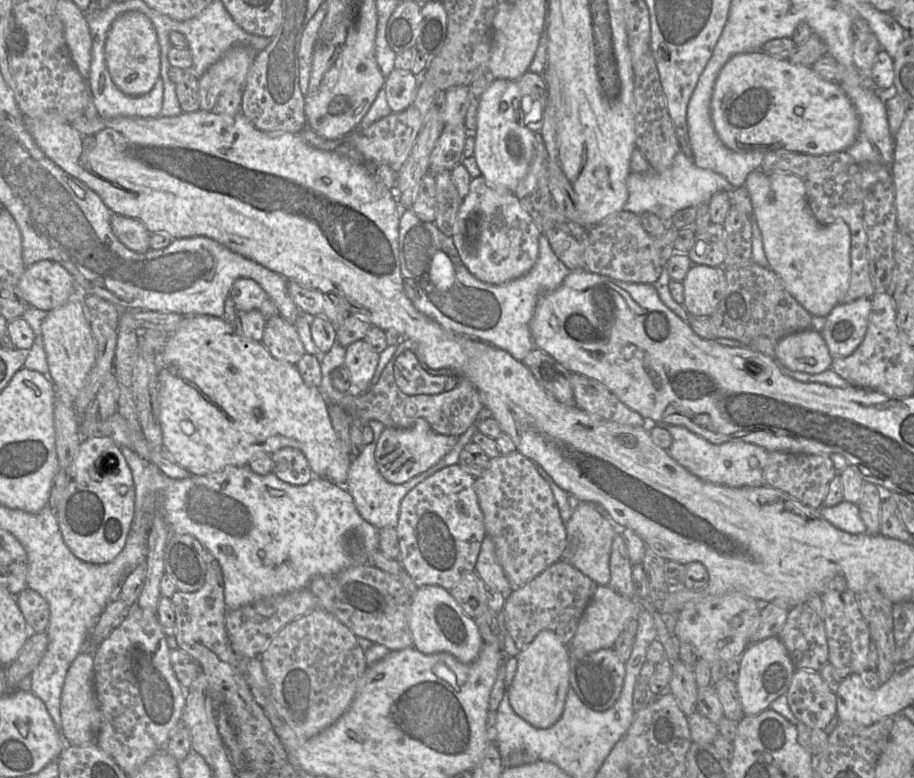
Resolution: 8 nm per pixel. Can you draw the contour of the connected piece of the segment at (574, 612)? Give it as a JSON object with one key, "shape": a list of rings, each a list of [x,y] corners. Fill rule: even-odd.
{"shape":[[[559,560],[519,589],[507,594],[501,614],[503,630],[511,635],[519,651],[523,651],[544,630],[555,632],[568,646],[597,587],[593,580],[570,562]]]}

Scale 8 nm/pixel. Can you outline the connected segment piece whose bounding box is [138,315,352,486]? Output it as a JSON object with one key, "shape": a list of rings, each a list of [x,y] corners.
{"shape":[[[184,315],[178,328],[172,333],[147,329],[139,333],[139,351],[154,358],[158,382],[158,400],[160,406],[160,424],[162,429],[162,446],[181,467],[191,475],[208,475],[216,473],[228,465],[248,466],[257,454],[273,454],[284,447],[301,450],[305,455],[315,477],[325,479],[333,484],[344,486],[352,457],[337,437],[328,412],[329,403],[319,388],[305,384],[294,364],[274,358],[261,343],[240,335],[233,324],[225,322],[222,317],[211,315]]]}

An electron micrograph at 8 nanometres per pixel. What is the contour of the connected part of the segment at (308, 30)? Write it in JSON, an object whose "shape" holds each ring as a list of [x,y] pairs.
{"shape":[[[324,1],[303,30],[298,53],[299,85],[305,96],[308,91],[312,70],[312,55],[318,31],[327,13],[327,4]]]}

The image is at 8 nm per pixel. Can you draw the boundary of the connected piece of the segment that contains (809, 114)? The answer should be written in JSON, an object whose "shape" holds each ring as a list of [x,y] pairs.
{"shape":[[[763,51],[737,54],[721,69],[711,99],[711,118],[723,144],[736,152],[792,152],[825,155],[845,152],[857,139],[859,117],[839,83],[822,79],[809,66],[792,64],[787,59]]]}

